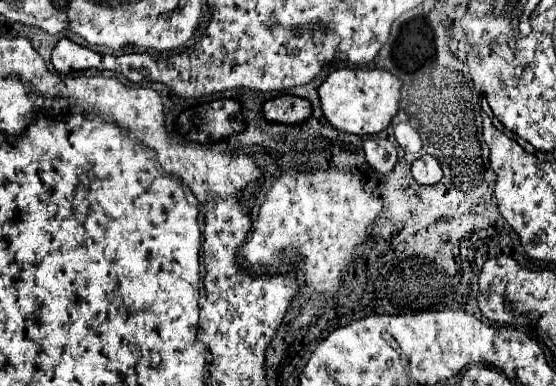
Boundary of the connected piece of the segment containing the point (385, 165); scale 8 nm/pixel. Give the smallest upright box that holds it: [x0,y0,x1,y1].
[363,138,397,174]

